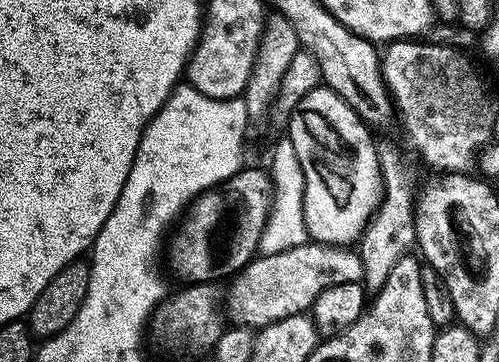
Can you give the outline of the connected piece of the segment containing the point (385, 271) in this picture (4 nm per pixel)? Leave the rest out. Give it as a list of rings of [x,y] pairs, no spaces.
[[[381,150],[379,159],[383,179],[383,198],[358,240],[358,250],[364,270],[363,286],[372,293],[382,289],[386,277],[390,277],[390,269],[394,269],[400,258],[416,247],[418,191],[417,188],[412,188],[412,175],[404,168],[403,161],[392,151]]]

